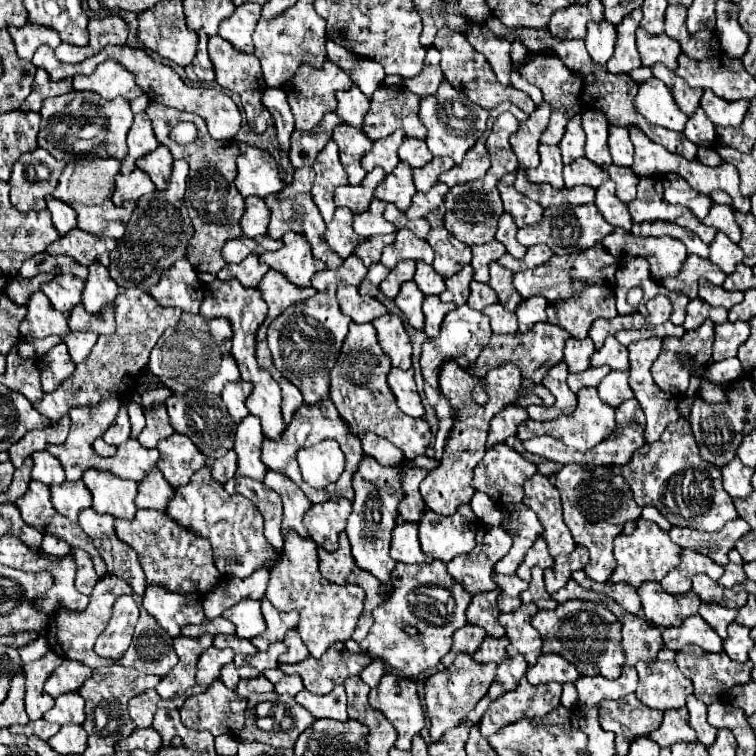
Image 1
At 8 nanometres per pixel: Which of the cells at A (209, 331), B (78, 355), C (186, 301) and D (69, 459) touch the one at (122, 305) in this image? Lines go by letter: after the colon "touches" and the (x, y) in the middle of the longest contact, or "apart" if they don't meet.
A: touches (159, 339)
B: touches (89, 352)
C: touches (161, 304)
D: touches (94, 405)

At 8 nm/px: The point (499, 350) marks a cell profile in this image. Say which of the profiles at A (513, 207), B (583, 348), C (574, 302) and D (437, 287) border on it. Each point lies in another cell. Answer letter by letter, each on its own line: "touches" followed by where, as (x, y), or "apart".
A: apart
B: touches (564, 346)
C: touches (560, 326)
D: apart

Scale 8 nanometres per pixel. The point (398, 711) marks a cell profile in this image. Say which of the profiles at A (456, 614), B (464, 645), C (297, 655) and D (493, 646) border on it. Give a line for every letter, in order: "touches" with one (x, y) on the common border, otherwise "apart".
A: touches (401, 674)
B: apart
C: apart
D: apart

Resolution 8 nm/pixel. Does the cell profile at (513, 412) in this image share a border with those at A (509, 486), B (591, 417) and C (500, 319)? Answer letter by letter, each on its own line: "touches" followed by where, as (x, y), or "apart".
A: touches (496, 444)
B: touches (519, 425)
C: apart

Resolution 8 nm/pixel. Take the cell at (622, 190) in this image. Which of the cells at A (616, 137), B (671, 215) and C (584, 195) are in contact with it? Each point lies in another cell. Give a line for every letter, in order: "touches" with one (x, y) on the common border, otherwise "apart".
A: touches (621, 166)
B: touches (636, 191)
C: apart

